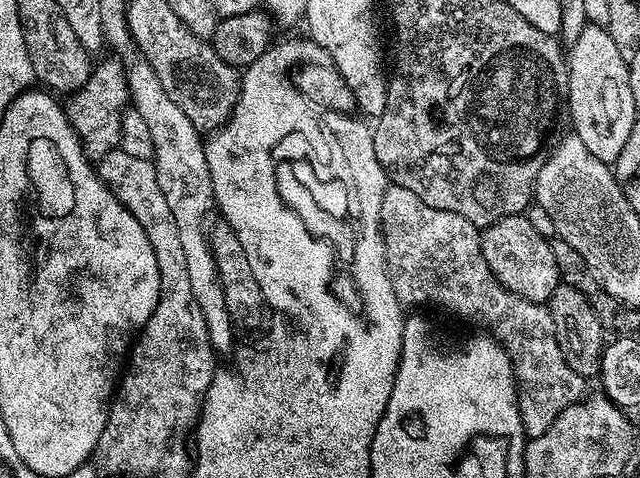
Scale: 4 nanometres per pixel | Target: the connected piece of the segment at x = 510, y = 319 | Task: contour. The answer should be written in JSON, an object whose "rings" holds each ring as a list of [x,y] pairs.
{"rings":[[[390,184],[383,195],[381,234],[385,236],[385,258],[387,259],[387,271],[391,279],[391,287],[401,301],[402,306],[438,305],[445,313],[454,313],[455,316],[462,317],[465,321],[474,321],[477,325],[486,325],[486,327],[490,329],[486,330],[491,334],[493,340],[505,348],[505,354],[508,355],[509,362],[513,364],[513,377],[517,380],[517,405],[521,409],[523,431],[525,432],[526,438],[543,435],[543,431],[547,431],[547,429],[551,427],[551,423],[555,423],[555,419],[559,419],[559,415],[563,411],[567,411],[567,407],[571,407],[576,401],[580,401],[586,396],[586,378],[580,377],[575,371],[571,371],[571,367],[567,367],[567,359],[563,359],[563,351],[559,351],[559,339],[555,339],[555,323],[551,323],[548,304],[539,301],[528,301],[519,295],[515,295],[511,291],[507,291],[507,287],[503,287],[503,283],[499,283],[499,279],[495,279],[495,275],[491,275],[491,271],[487,267],[487,263],[481,254],[482,230],[478,228],[478,226],[471,224],[467,219],[463,219],[463,215],[455,215],[453,211],[443,211],[435,207],[427,207],[427,203],[423,203],[417,195],[411,191],[407,191],[405,187]]]}

